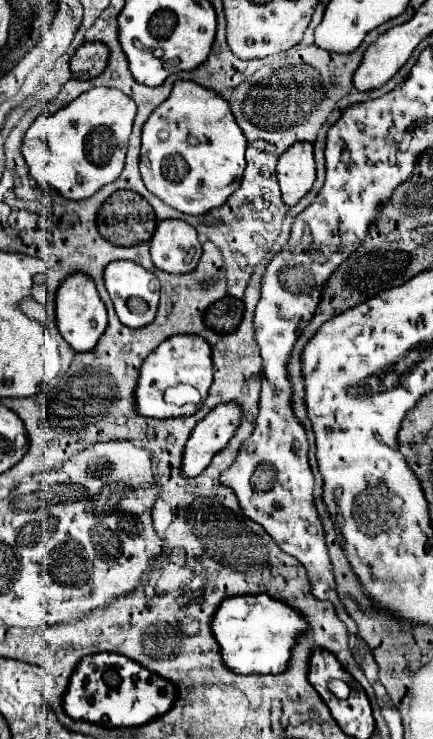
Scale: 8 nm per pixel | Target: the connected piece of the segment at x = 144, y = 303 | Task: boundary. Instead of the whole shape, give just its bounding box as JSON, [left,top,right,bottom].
[104,260,160,328]

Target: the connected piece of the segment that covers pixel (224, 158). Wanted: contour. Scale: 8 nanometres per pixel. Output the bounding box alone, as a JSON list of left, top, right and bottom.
[140,80,246,216]

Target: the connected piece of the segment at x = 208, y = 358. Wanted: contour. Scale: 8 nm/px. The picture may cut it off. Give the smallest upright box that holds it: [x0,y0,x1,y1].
[136,334,214,418]

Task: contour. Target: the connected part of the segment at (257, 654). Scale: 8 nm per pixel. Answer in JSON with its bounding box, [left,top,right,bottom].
[212,594,308,674]

